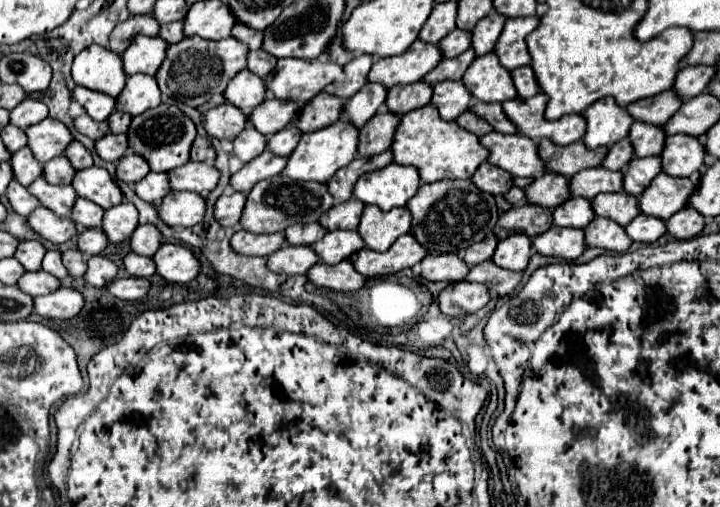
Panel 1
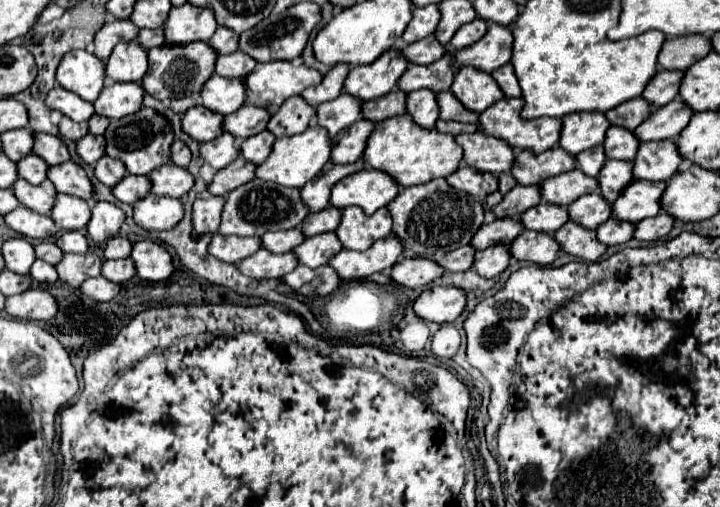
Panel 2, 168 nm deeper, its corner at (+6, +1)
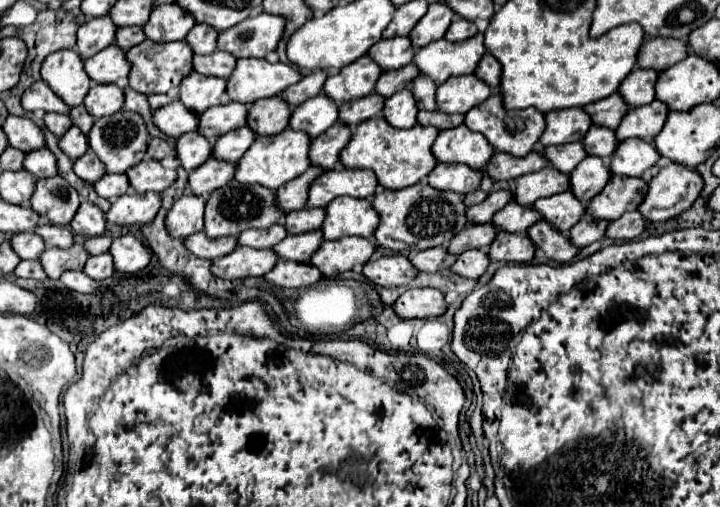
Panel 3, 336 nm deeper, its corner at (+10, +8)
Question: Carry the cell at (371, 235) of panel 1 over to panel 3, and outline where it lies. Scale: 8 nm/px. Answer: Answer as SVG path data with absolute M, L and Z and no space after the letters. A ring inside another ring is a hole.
M335 197L325 207L325 213L327 215L321 225L325 241L341 239L347 235L369 239L377 229L377 211L373 211L369 199Z

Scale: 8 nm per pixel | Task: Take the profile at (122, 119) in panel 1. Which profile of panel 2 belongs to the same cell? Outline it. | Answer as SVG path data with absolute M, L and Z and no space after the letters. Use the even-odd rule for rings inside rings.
M93 114L93 116L91 116L91 120L89 120L89 130L91 130L93 134L105 134L105 130L107 130L109 122L111 122L109 118L99 116L99 114Z

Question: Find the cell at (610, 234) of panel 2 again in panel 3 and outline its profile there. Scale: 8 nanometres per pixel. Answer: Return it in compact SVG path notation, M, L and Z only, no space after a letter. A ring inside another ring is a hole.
M583 215L579 219L579 223L575 223L569 229L569 241L575 247L587 247L593 241L603 239L603 233L605 233L607 225L609 225L607 221L605 223L597 223L597 219L589 219L589 215Z

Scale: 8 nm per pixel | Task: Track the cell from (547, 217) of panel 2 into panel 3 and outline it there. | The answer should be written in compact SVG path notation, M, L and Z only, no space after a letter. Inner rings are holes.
M515 201L507 203L501 211L497 211L493 215L493 225L499 231L507 231L507 233L525 233L527 227L531 227L535 221L539 221L541 217L537 215L537 211L533 211L531 207L521 207Z

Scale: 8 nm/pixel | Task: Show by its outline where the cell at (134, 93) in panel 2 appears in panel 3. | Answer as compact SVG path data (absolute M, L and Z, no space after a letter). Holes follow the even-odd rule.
M93 85L85 97L85 107L91 117L113 115L123 109L123 91L117 85Z

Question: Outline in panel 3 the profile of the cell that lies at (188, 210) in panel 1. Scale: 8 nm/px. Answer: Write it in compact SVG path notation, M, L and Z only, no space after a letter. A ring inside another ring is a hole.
M125 193L117 201L113 201L107 211L107 221L115 225L145 225L153 215L157 215L161 207L161 199L155 193Z

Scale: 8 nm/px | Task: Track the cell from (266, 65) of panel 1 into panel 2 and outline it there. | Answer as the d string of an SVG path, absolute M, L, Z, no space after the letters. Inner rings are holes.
M235 52L229 56L219 56L217 58L217 74L219 76L227 76L227 78L245 78L245 74L249 74L249 70L253 70L257 62L245 54L245 52Z

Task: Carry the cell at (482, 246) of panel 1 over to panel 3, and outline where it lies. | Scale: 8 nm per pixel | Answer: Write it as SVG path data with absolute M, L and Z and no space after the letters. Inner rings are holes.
M433 247L429 251L419 251L413 255L413 259L409 257L411 265L417 269L417 271L425 271L425 273L435 273L435 271L443 271L443 269L449 269L453 265L457 257L455 255L449 255L445 251L445 247Z

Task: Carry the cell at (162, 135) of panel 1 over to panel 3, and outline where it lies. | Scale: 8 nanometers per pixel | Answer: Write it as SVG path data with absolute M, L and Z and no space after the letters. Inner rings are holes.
M121 109L115 115L95 119L95 123L87 135L87 141L89 141L89 149L95 151L99 161L105 165L107 173L125 173L129 167L141 163L141 159L145 155L147 127L137 113Z

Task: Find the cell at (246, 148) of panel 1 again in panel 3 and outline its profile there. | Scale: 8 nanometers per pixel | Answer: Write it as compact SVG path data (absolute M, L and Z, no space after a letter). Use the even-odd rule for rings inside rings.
M197 131L181 135L175 141L175 151L181 167L185 171L191 171L191 169L197 169L201 163L205 163L209 159L209 145L211 143L207 139L201 139Z

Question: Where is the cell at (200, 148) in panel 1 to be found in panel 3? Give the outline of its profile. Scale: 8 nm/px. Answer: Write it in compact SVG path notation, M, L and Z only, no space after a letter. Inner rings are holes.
M151 139L147 145L147 155L161 161L167 155L173 155L173 143L169 139Z

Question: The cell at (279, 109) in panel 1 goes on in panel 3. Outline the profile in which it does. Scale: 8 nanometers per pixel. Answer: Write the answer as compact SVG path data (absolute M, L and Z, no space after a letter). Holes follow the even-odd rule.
M225 103L225 105L215 105L209 107L207 111L203 111L199 115L199 127L197 131L207 137L207 139L215 139L219 135L223 135L225 131L233 131L237 127L245 125L245 111L247 107L243 103Z

